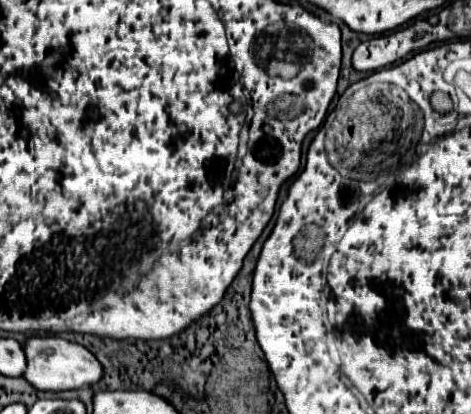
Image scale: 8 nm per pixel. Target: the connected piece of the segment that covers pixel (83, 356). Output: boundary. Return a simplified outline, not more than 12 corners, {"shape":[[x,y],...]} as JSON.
{"shape":[[58,336],[24,344],[24,378],[38,390],[102,380],[102,364]]}

